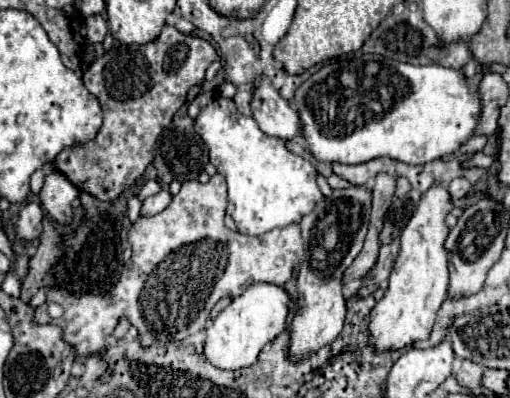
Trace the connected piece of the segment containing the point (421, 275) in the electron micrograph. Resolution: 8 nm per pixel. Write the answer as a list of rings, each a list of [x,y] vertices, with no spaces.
[[[434,185],[422,195],[416,213],[404,227],[400,235],[400,251],[390,273],[390,285],[384,297],[370,311],[368,345],[374,351],[394,351],[428,339],[436,311],[440,309],[448,291],[448,255],[444,241],[450,229],[446,227],[444,219],[450,211],[452,201],[446,187]]]

